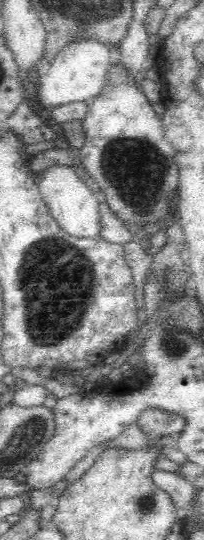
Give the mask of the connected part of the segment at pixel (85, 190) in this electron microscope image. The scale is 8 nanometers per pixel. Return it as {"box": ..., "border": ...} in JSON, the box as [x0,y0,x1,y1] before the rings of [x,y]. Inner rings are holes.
{"box":[36,163,99,236],"border":[[[55,163],[49,167],[45,167],[45,169],[39,172],[39,175],[39,179],[36,180],[37,187],[47,204],[50,214],[57,220],[58,226],[75,236],[99,236],[98,199],[96,194],[86,184],[86,181],[78,174],[77,166],[75,164]]]}

